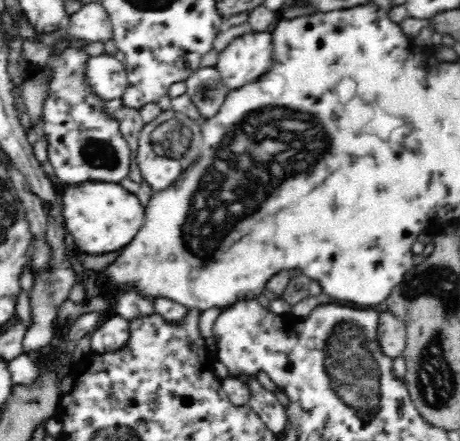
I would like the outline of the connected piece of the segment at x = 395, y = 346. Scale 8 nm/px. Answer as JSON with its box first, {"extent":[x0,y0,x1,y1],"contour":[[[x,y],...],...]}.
{"extent":[379,312,407,358],"contour":[[[382,312],[379,324],[380,343],[384,354],[390,358],[403,356],[406,350],[407,328],[404,320],[394,312]]]}

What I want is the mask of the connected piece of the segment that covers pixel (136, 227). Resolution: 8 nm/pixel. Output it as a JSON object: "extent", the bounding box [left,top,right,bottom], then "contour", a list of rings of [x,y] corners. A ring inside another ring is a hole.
{"extent":[62,183,145,254],"contour":[[[86,183],[80,187],[66,187],[62,194],[62,212],[66,230],[80,252],[106,254],[124,248],[144,226],[145,206],[138,196],[126,191],[118,183]]]}

